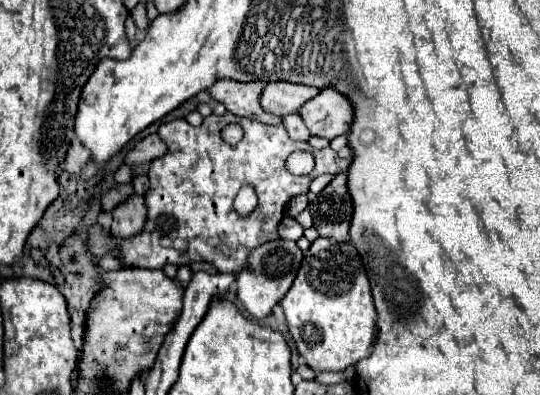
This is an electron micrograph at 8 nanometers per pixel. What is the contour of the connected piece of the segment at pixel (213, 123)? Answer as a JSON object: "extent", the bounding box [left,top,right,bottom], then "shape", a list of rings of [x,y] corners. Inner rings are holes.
{"extent":[87,114,349,274],"shape":[[[211,114],[197,128],[183,120],[171,120],[161,124],[157,134],[167,144],[167,154],[155,158],[149,168],[149,190],[145,192],[147,222],[143,230],[135,234],[135,238],[121,240],[107,234],[99,224],[89,226],[87,250],[93,256],[101,258],[103,254],[109,254],[109,250],[115,250],[125,266],[137,268],[163,268],[165,264],[183,266],[205,260],[219,272],[239,274],[251,250],[279,238],[277,224],[285,216],[285,206],[293,196],[305,194],[315,176],[335,176],[345,172],[349,166],[349,162],[337,158],[337,152],[331,148],[313,150],[313,172],[307,176],[293,176],[285,170],[287,156],[295,150],[311,150],[311,146],[307,142],[293,142],[281,124],[267,126],[233,114]],[[227,124],[239,124],[243,128],[243,138],[237,146],[227,144],[221,136],[221,130]],[[243,184],[251,184],[255,188],[257,208],[249,216],[241,218],[233,210],[233,200]],[[165,238],[187,240],[185,250],[181,252],[173,246],[163,246]]]}

